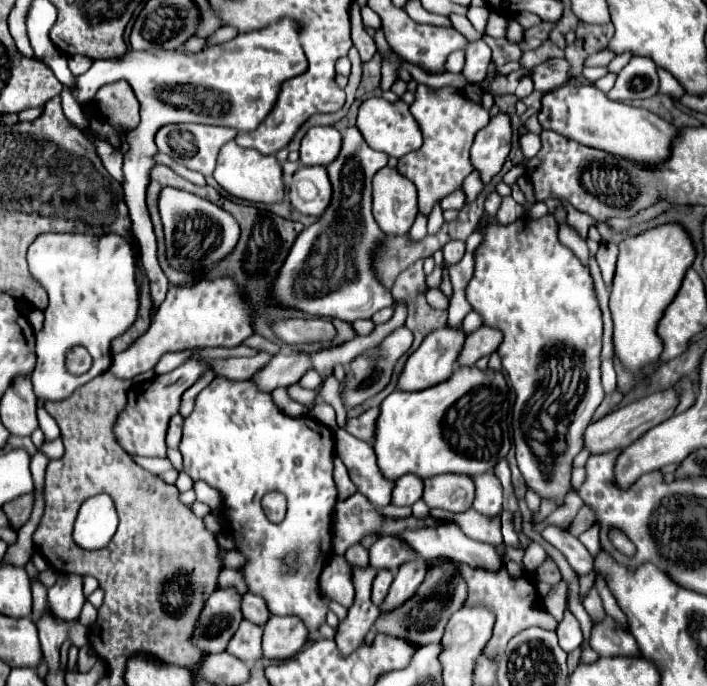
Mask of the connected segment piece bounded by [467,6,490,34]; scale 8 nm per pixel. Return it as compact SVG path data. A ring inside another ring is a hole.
M470 6L467 12L467 18L474 28L484 34L486 25L483 25L481 18L477 17L477 15L490 15L490 11L485 6Z

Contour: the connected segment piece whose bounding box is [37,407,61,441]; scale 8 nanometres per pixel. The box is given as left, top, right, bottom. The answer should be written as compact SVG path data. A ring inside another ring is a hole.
M43 407L37 409L37 417L39 417L39 427L41 427L41 431L45 433L45 439L47 439L47 441L53 441L53 439L61 437L61 431L57 429L55 419L53 419Z

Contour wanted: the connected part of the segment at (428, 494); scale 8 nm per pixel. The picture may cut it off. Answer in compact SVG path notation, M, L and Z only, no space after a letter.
M437 475L425 481L423 501L429 509L467 511L475 499L473 479L467 475Z

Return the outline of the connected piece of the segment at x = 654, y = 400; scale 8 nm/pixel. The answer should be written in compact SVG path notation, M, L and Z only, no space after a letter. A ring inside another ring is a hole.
M665 389L665 391L659 391L659 393L651 393L651 395L647 395L647 397L639 399L639 401L633 401L633 403L629 403L625 407L619 407L619 409L607 413L605 417L601 417L599 421L593 421L585 429L585 435L583 435L585 449L591 455L609 453L613 449L625 449L633 441L637 441L645 431L649 431L651 427L655 427L661 421L669 419L673 415L675 407L677 407L677 393L673 389Z

